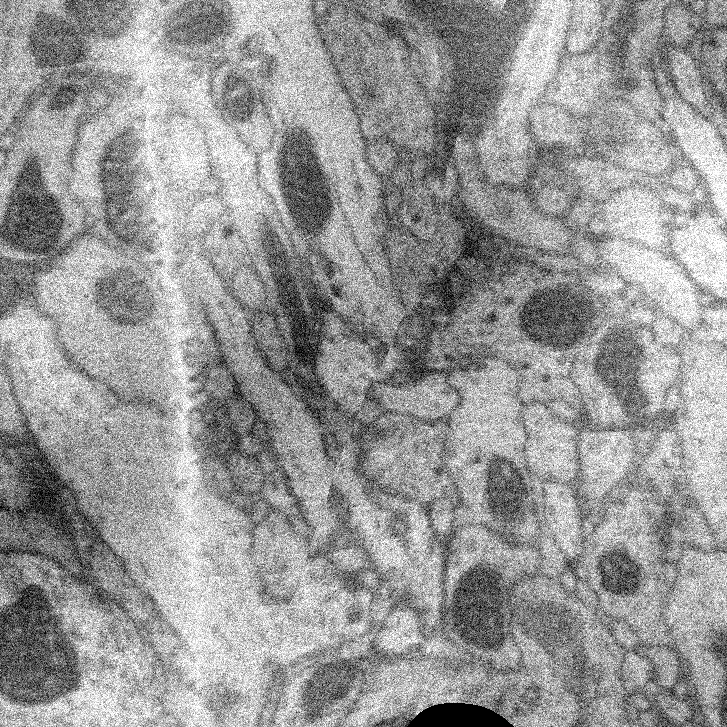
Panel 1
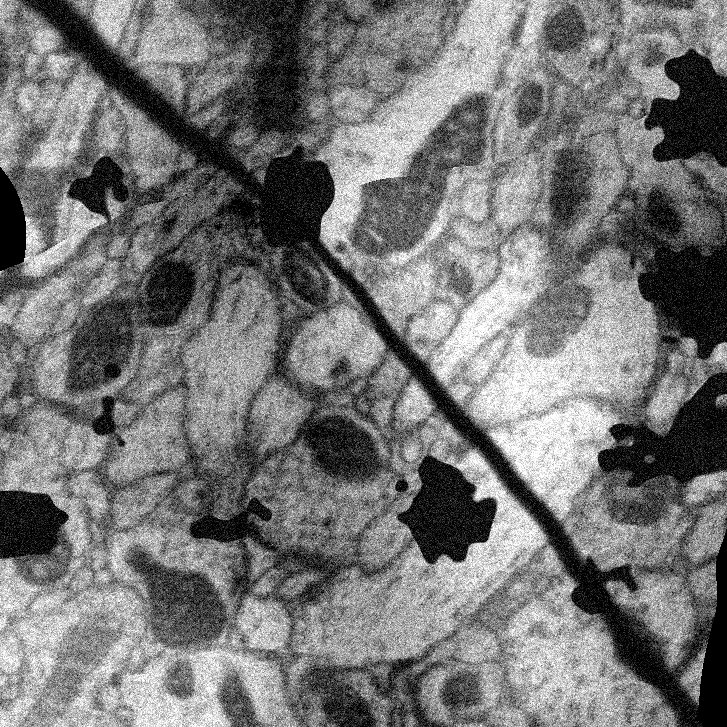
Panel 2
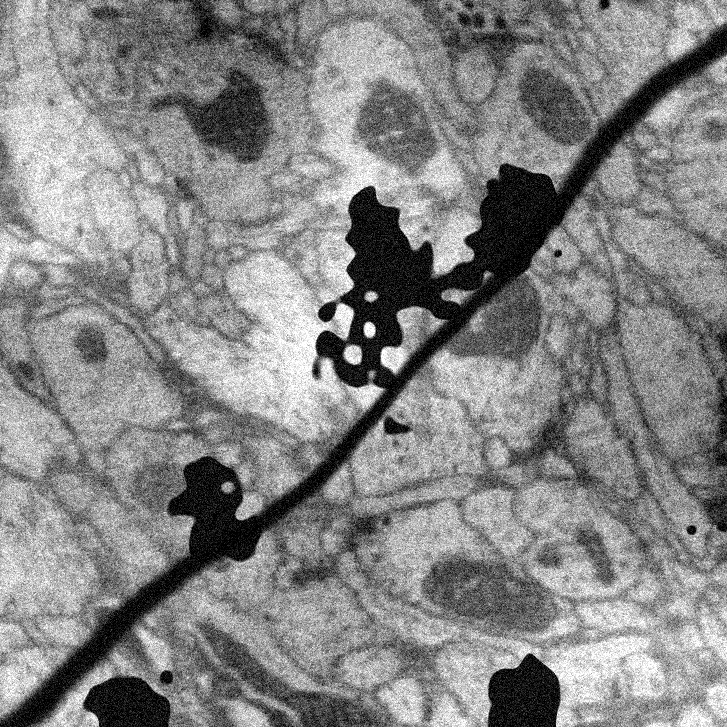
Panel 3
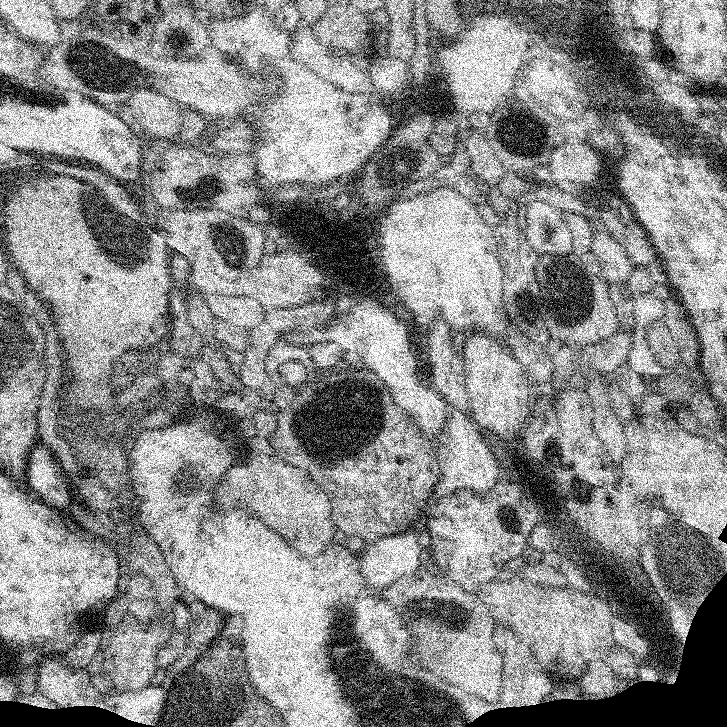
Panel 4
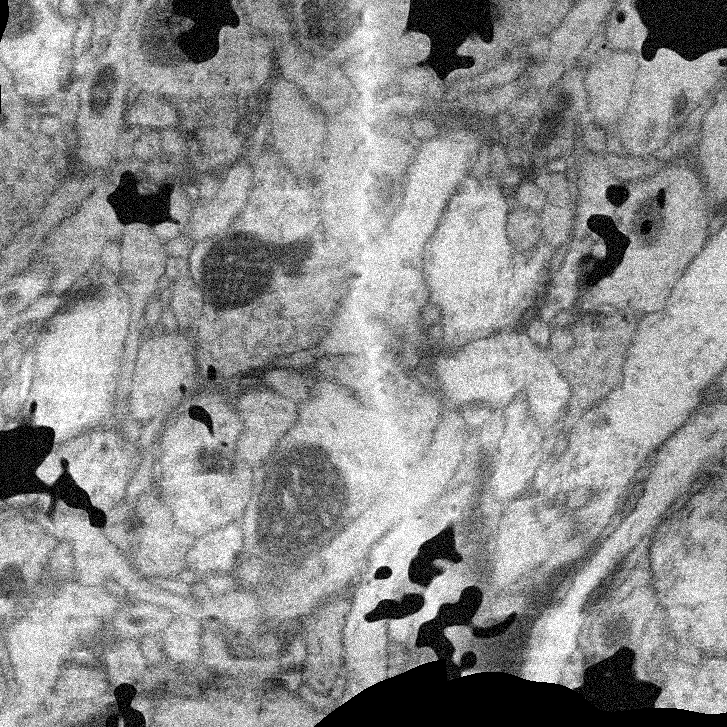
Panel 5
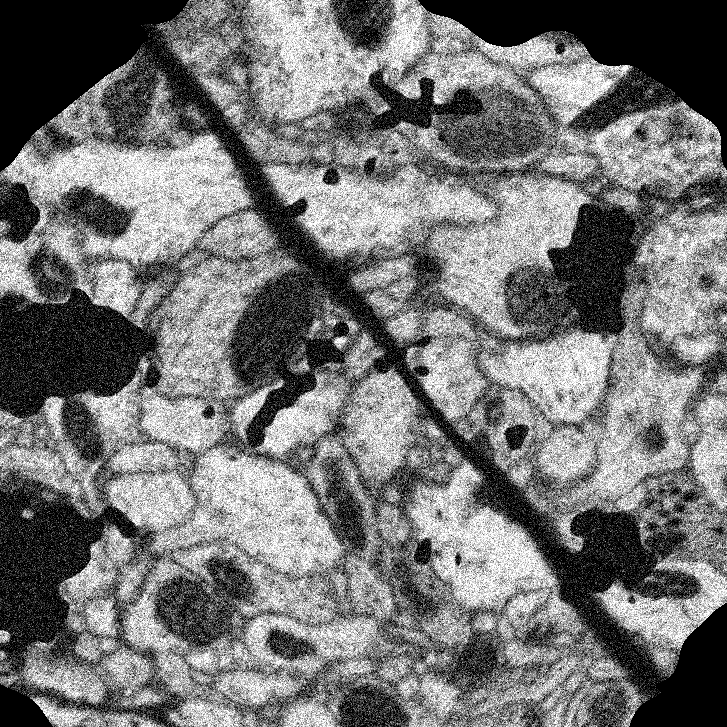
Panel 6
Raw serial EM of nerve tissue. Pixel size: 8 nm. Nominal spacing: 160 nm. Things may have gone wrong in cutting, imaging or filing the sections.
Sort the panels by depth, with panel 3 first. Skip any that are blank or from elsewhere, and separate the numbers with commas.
3, 5, 1, 2, 6, 4

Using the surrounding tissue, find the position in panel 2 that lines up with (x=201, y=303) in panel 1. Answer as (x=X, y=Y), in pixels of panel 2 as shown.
(x=481, y=334)

